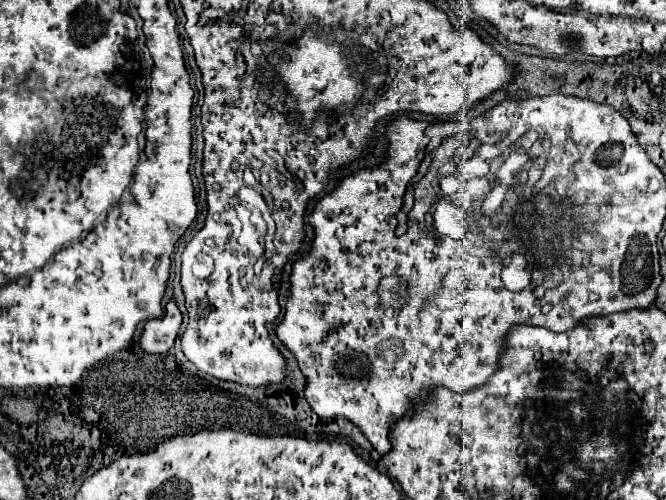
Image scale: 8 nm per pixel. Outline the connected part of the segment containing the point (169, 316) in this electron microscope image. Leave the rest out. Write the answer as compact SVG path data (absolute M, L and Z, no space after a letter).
M171 300L165 306L165 316L145 322L143 334L139 338L141 350L145 354L165 356L165 352L169 352L169 348L173 346L173 342L177 338L179 326L181 326L181 312L175 306L175 302Z

